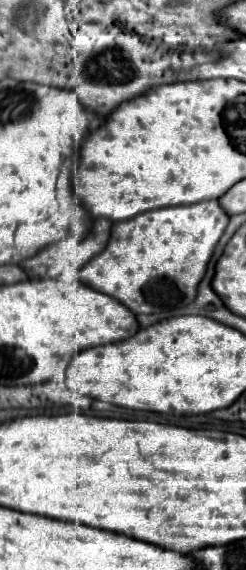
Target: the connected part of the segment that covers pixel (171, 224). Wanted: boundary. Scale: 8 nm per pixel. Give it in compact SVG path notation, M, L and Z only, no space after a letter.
M218 201L156 209L128 221L118 221L112 225L106 249L78 271L78 279L114 297L136 315L184 307L194 301L196 287L226 225L228 215Z

